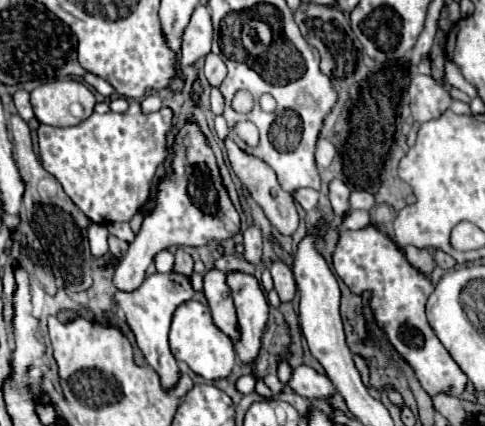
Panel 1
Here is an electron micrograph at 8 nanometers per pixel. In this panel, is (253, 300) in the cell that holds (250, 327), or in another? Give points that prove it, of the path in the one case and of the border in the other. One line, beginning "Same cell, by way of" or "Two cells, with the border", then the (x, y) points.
Same cell, by way of (246, 322)

